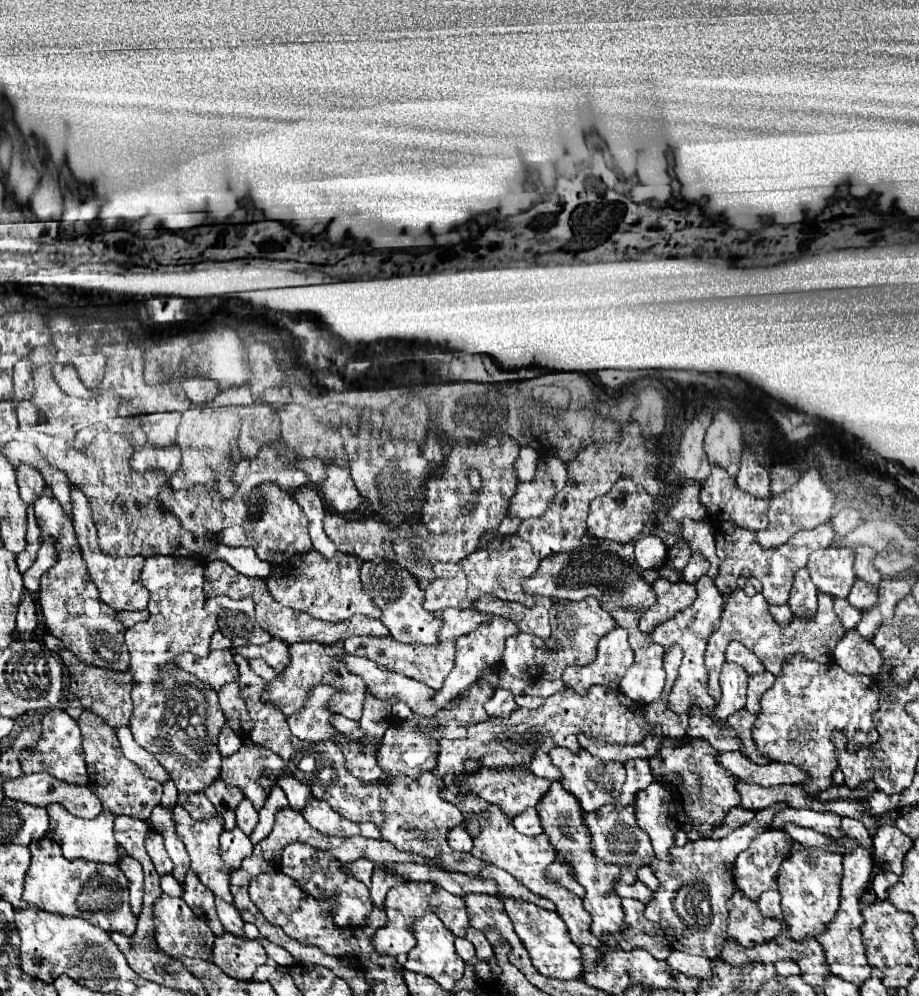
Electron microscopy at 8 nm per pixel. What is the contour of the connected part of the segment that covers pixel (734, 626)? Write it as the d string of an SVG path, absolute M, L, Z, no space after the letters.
M737 588L725 604L725 610L721 614L721 626L711 634L711 638L707 642L705 666L709 670L709 694L715 700L719 700L721 696L719 676L725 662L725 649L727 644L733 642L733 640L737 640L745 648L749 648L763 662L763 666L775 676L781 672L781 664L797 652L805 654L807 660L817 660L821 664L829 664L833 660L833 650L845 634L845 630L841 630L841 622L839 622L835 610L833 610L833 596L819 592L819 610L817 610L817 614L813 618L807 618L807 620L805 618L793 618L791 624L793 626L787 626L787 628L777 626L777 622L769 614L769 604L767 604L767 600L763 598L761 592L757 592L751 598L741 588Z

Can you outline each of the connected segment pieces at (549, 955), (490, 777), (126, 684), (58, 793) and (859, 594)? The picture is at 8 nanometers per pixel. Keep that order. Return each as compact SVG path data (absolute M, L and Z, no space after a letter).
M505 900L505 910L515 926L517 936L521 938L523 946L527 948L533 966L545 976L545 978L555 978L555 980L575 980L581 976L581 950L577 946L573 946L567 930L565 930L565 922L559 918L557 912L551 910L543 910L535 904L529 902L517 902L517 900Z
M481 768L475 774L465 774L465 782L461 784L461 796L475 794L489 804L499 806L507 818L515 818L525 808L537 806L537 802L545 796L549 786L551 786L551 782L537 778L531 770L489 770L489 768Z
M45 634L43 636L43 644L45 648L49 648L51 652L59 654L63 664L67 666L69 670L69 676L71 676L71 686L69 690L81 700L83 708L99 714L109 726L117 728L117 726L125 726L129 724L129 716L131 716L131 688L133 688L133 676L129 670L125 672L115 672L115 670L107 670L107 668L97 668L97 666L89 666L89 664L83 664L79 658L75 658L75 654L71 650L67 650L67 646L55 638L53 634Z
M27 774L23 778L3 782L3 794L33 806L57 802L79 818L95 818L103 810L89 786L61 782L49 774Z
M855 580L847 600L859 610L871 610L877 604L877 592L871 590L863 580Z

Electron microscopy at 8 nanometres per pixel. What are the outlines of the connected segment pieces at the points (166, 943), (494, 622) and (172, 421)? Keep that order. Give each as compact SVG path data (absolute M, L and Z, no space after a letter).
M161 894L157 902L153 904L153 922L155 922L157 946L165 954L181 954L181 956L191 956L191 958L201 958L201 960L207 960L211 956L215 934L211 932L205 920L193 914L193 910L185 904L183 898Z
M493 616L489 622L483 622L479 624L473 632L465 634L465 636L459 636L457 642L455 642L455 664L453 664L453 670L449 672L449 676L445 678L443 682L443 688L435 692L433 696L433 704L443 708L447 706L449 702L453 702L463 690L467 690L469 686L473 686L489 666L495 666L499 664L501 660L501 654L503 654L503 646L505 646L505 640L509 636L517 636L521 630L515 622L503 618L503 616Z
M161 412L139 418L139 426L145 430L147 442L159 448L175 444L179 422L181 422L179 412Z

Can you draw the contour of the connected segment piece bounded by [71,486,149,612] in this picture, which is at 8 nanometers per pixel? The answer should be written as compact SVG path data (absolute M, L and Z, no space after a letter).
M77 486L71 488L71 502L73 502L73 524L75 524L75 532L77 532L77 542L81 546L83 560L87 564L87 570L89 570L89 576L91 576L93 584L99 590L101 600L105 604L109 604L117 612L119 610L147 608L149 592L139 580L141 568L145 564L145 558L143 556L129 556L129 558L117 558L115 560L115 558L105 556L101 552L101 548L99 548L99 536L97 536L97 528L95 528L95 522L93 522L93 516L91 516L91 504L89 504L87 496Z

